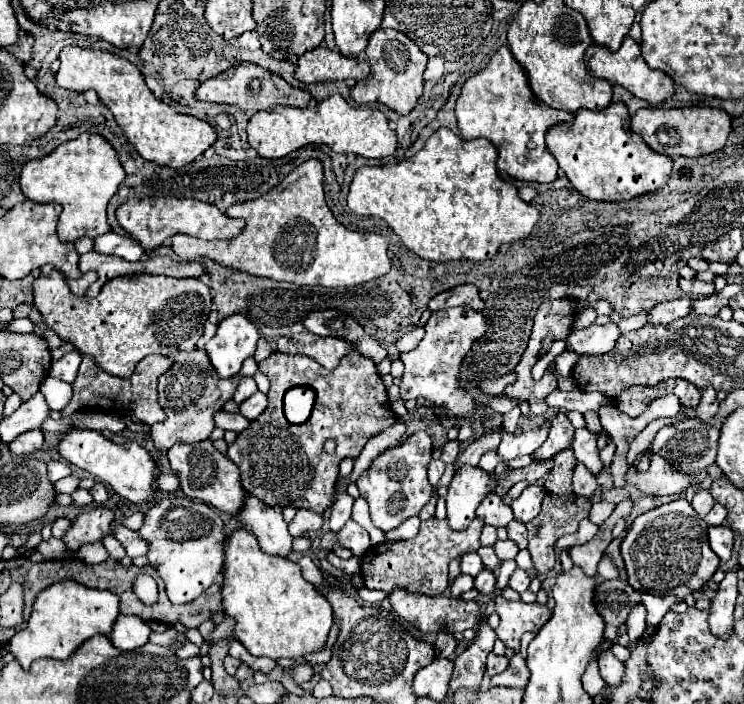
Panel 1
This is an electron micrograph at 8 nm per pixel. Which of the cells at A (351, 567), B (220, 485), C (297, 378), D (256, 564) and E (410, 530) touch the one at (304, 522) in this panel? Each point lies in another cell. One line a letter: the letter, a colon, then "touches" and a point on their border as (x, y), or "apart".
A: apart
B: apart
C: touches (309, 510)
D: apart
E: apart

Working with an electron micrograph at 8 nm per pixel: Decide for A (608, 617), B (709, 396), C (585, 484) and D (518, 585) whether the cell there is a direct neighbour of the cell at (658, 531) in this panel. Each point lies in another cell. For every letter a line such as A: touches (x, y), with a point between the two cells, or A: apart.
A: touches (631, 585)
B: apart
C: apart
D: apart

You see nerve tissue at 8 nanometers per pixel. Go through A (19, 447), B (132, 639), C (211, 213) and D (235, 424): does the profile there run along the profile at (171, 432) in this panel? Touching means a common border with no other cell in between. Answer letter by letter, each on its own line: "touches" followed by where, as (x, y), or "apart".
A: apart
B: apart
C: apart
D: touches (213, 416)

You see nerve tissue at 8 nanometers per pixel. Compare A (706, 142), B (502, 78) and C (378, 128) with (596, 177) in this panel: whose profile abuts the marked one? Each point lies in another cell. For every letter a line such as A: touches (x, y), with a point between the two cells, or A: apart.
A: touches (645, 141)
B: touches (546, 144)
C: apart

